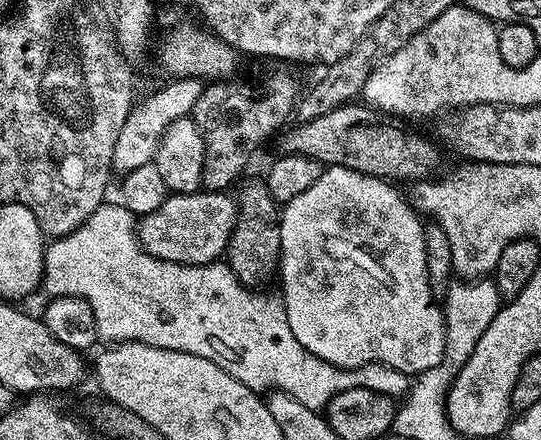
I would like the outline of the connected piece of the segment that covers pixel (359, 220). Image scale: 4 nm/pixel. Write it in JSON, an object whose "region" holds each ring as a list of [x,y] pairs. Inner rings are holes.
{"region":[[[345,166],[324,167],[321,178],[309,186],[309,190],[297,194],[287,204],[282,205],[279,225],[281,226],[281,254],[279,255],[278,275],[283,275],[283,292],[281,299],[287,311],[287,321],[296,336],[297,342],[305,346],[311,354],[317,354],[325,362],[338,368],[364,368],[367,364],[384,364],[393,370],[401,370],[408,374],[418,374],[437,366],[443,360],[443,310],[437,303],[437,297],[431,293],[431,283],[425,262],[424,221],[420,213],[413,207],[406,195],[398,192],[394,183],[382,180],[369,174],[361,174],[357,170],[349,170]]]}

